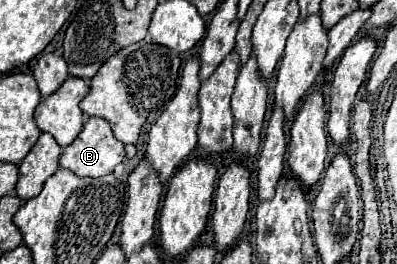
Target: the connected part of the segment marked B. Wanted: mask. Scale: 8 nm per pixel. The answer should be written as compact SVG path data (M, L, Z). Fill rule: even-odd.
M88 117L80 135L68 147L62 149L60 165L64 169L70 169L72 173L76 173L78 177L102 177L102 175L112 173L114 167L118 163L122 163L124 159L126 159L124 143L114 137L112 127L108 125L108 121L104 121L102 117Z

